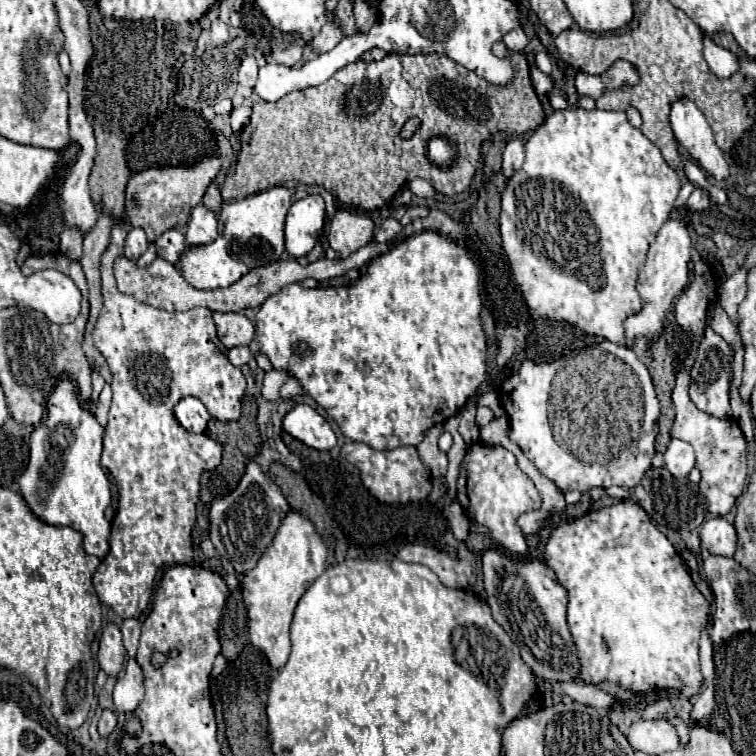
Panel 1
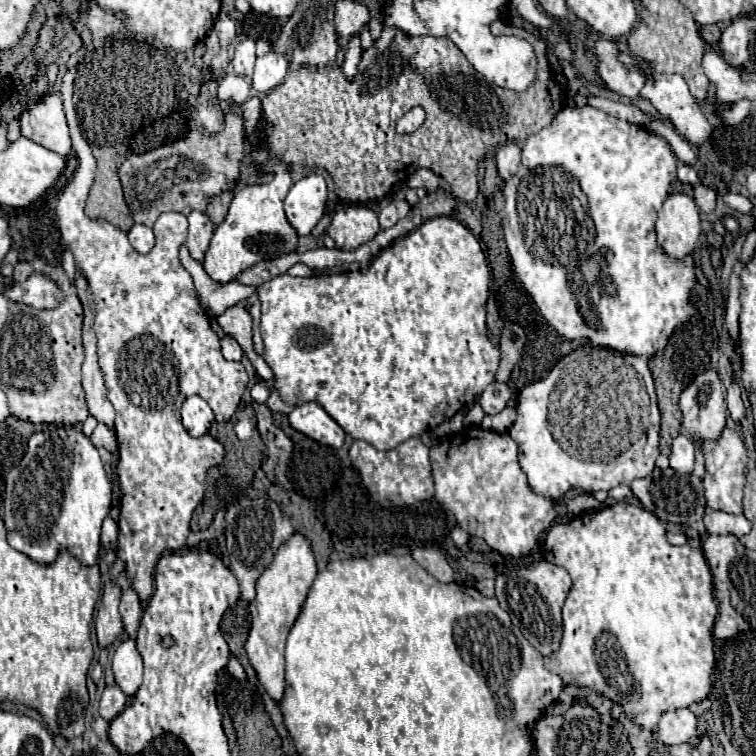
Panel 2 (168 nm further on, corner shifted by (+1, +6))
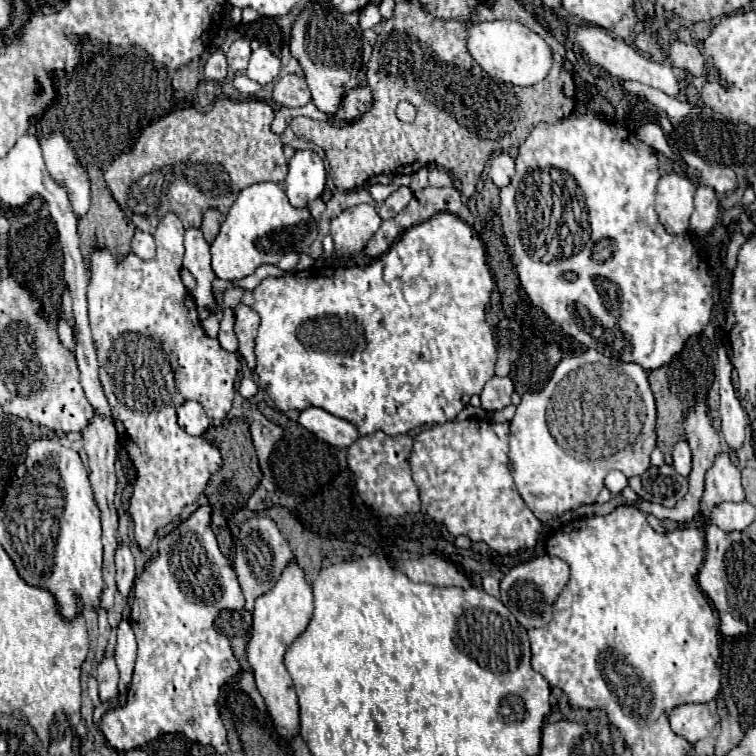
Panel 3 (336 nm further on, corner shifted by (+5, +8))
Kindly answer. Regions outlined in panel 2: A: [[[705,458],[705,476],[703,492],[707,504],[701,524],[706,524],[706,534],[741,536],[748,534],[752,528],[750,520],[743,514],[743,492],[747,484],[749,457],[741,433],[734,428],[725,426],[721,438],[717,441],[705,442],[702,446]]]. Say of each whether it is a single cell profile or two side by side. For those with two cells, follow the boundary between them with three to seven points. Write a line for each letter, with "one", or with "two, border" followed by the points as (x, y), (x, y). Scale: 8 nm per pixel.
A: two, border (707, 508), (722, 509), (729, 513), (742, 513)

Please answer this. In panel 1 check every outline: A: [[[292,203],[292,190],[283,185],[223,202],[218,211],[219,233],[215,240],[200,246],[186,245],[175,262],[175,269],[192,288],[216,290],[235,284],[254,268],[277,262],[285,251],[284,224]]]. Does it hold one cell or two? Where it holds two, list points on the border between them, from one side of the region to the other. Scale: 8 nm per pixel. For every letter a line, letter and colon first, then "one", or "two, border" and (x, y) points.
A: one

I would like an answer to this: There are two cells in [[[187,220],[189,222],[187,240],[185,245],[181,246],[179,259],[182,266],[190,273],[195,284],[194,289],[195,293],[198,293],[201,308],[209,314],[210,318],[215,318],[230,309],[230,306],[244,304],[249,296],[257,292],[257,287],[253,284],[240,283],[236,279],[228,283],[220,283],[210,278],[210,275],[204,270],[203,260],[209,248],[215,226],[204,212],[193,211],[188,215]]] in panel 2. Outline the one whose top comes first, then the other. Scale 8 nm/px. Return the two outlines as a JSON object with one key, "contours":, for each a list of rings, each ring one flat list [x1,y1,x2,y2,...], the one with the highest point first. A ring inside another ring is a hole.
{"contours":[[[193,211,188,215,187,220,189,228,185,245,190,256,197,262,203,263,215,226,204,212]],[[186,245,181,246,179,259,195,284,194,289,198,293,201,308,210,318,222,315,230,306,244,304,249,296,257,292,257,287,253,284,240,283,236,279,228,283,214,281,204,270,203,263,190,256]]]}

